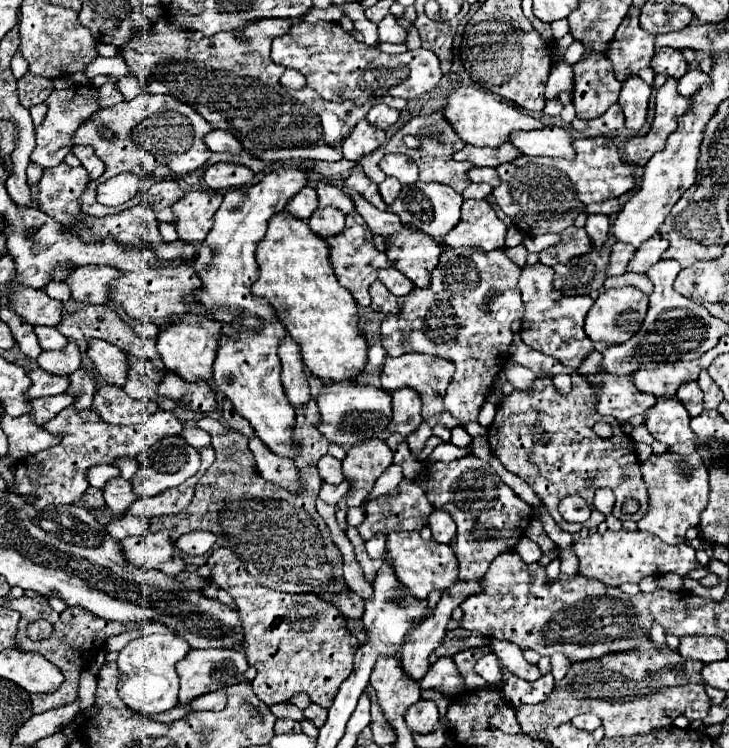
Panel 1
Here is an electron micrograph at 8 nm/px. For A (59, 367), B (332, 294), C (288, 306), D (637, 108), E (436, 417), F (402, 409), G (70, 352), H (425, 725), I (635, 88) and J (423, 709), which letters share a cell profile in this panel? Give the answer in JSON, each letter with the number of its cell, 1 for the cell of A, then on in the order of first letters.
{"A":1,"B":2,"C":2,"D":3,"E":4,"F":5,"G":1,"H":6,"I":3,"J":6}

